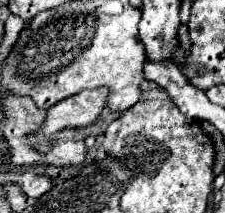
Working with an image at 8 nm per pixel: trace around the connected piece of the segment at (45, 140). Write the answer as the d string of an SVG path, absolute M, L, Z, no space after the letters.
M99 87L91 91L81 91L73 97L67 97L47 109L43 125L27 137L29 145L37 153L49 153L53 149L53 137L65 129L87 129L95 125L103 107L109 99L109 89Z

